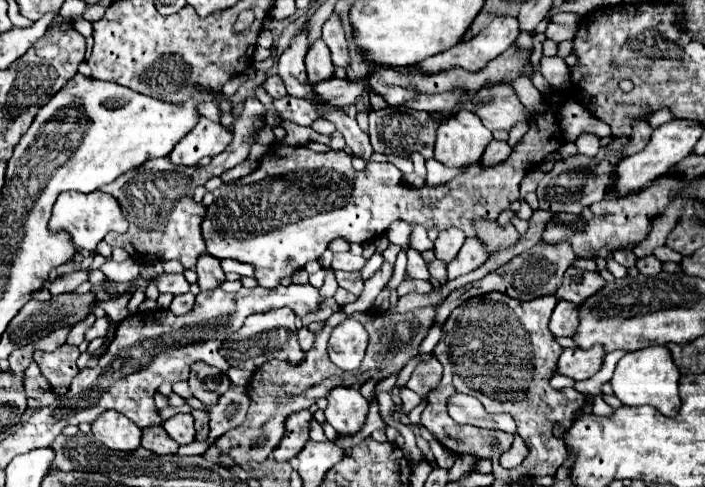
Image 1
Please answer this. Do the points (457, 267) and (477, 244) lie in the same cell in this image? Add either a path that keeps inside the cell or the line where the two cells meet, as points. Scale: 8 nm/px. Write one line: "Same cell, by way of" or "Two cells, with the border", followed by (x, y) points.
Same cell, by way of (466, 256)

